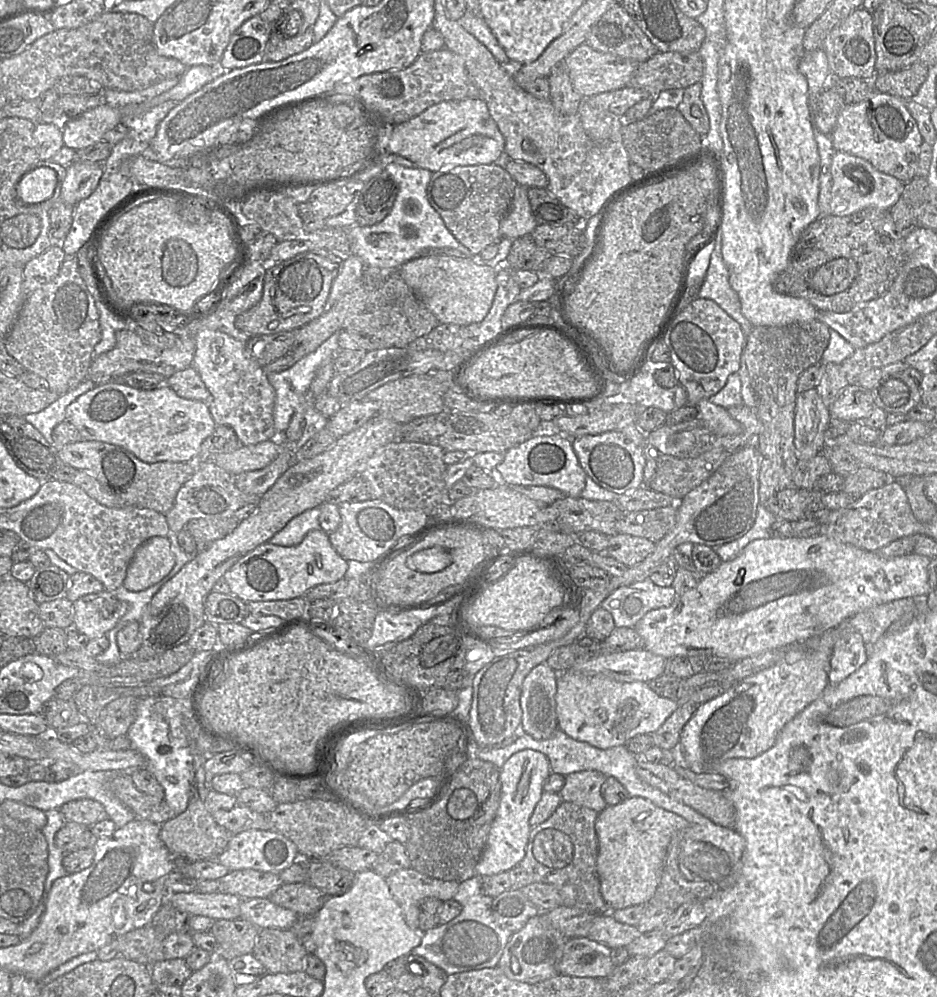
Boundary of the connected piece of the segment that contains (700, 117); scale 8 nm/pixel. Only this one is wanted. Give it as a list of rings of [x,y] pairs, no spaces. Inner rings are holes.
[[[701,81],[685,88],[677,110],[699,135],[705,136],[709,131],[709,117],[701,99],[701,89]]]

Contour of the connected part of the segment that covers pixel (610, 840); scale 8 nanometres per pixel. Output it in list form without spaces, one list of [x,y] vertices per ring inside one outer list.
[[[630,796],[598,813],[596,870],[601,894],[611,910],[647,904],[660,883],[671,840],[689,822],[643,797]]]

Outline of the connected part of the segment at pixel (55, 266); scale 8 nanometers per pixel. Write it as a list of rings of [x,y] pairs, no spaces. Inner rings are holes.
[[[52,245],[46,251],[23,266],[23,289],[27,296],[58,274],[66,254],[60,245]]]

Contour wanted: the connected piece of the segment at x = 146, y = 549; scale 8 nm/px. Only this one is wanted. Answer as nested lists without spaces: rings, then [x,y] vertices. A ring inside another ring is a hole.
[[[152,537],[135,552],[122,585],[133,592],[146,590],[166,577],[174,565],[169,538]]]

